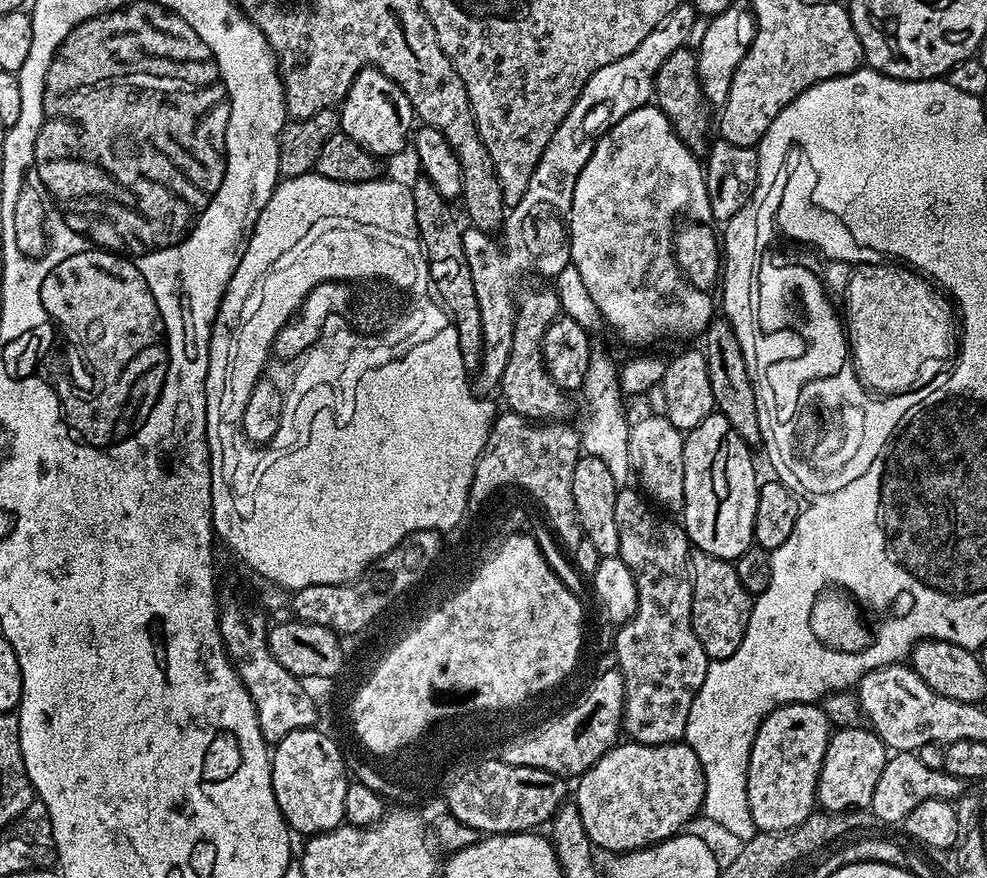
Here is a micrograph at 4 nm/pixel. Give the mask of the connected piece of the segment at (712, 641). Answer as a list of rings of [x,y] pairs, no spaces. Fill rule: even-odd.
[[[699,550],[689,551],[688,562],[692,574],[692,625],[702,650],[706,650],[709,661],[725,660],[742,646],[746,626],[752,613],[753,593],[738,582],[735,563],[711,556]]]

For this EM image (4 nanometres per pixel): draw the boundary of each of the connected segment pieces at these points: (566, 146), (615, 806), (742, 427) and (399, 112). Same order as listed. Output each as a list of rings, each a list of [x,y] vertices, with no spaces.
[[[684,2],[677,3],[676,9],[662,21],[660,25],[654,30],[650,30],[650,34],[646,34],[646,38],[637,48],[630,50],[630,54],[626,54],[626,58],[618,58],[618,62],[610,62],[610,66],[602,66],[602,70],[598,70],[586,82],[586,86],[582,86],[582,94],[578,94],[578,98],[574,102],[574,106],[570,106],[570,114],[566,114],[566,118],[558,126],[558,130],[554,130],[554,134],[550,138],[550,142],[546,146],[546,150],[542,150],[542,158],[538,158],[538,166],[534,166],[534,174],[530,178],[530,186],[526,186],[526,194],[522,194],[522,202],[511,205],[510,215],[507,217],[506,223],[502,229],[504,235],[504,248],[498,241],[489,233],[478,230],[477,228],[468,226],[462,231],[462,250],[466,250],[466,262],[470,266],[470,278],[474,278],[474,295],[478,297],[478,314],[482,316],[482,362],[480,363],[480,371],[475,373],[474,384],[481,393],[488,392],[499,385],[502,374],[506,370],[506,362],[510,362],[510,342],[514,342],[512,331],[514,330],[514,318],[516,317],[516,300],[512,296],[512,284],[516,284],[523,278],[527,272],[541,272],[542,275],[548,278],[555,278],[562,269],[570,264],[572,258],[572,245],[568,239],[568,215],[572,209],[572,199],[574,198],[574,186],[578,182],[578,174],[582,174],[582,170],[586,166],[586,162],[590,162],[590,154],[594,150],[596,140],[592,132],[588,129],[588,124],[604,124],[609,122],[621,120],[626,118],[626,114],[630,114],[634,110],[645,107],[653,99],[654,85],[656,82],[656,75],[662,66],[662,62],[666,62],[666,58],[670,58],[670,54],[674,54],[674,50],[685,47],[689,43],[688,39],[692,36],[692,27],[698,21],[698,13],[691,3],[684,4]]]
[[[635,742],[617,743],[610,751],[604,755],[590,770],[586,770],[583,776],[579,777],[574,784],[574,803],[578,806],[578,814],[582,814],[582,826],[586,826],[586,834],[591,838],[593,845],[597,849],[605,848],[605,853],[615,854],[618,852],[632,852],[636,848],[647,848],[654,844],[659,844],[661,840],[667,840],[670,836],[675,836],[688,823],[698,816],[704,807],[704,791],[706,782],[704,781],[704,771],[698,762],[698,754],[694,754],[687,742],[677,742],[675,744],[637,744]]]
[[[713,319],[705,329],[702,339],[702,351],[709,371],[710,387],[713,388],[715,409],[724,414],[732,429],[738,430],[739,437],[751,448],[759,447],[761,427],[758,426],[757,400],[754,398],[753,386],[745,366],[737,336],[733,334],[732,325],[725,319]]]
[[[364,68],[354,78],[350,90],[344,95],[342,103],[339,105],[340,131],[345,132],[354,142],[358,142],[367,152],[374,156],[387,158],[395,152],[400,152],[404,148],[404,139],[409,139],[414,128],[414,113],[410,98],[398,87],[385,72],[379,72],[377,68]]]

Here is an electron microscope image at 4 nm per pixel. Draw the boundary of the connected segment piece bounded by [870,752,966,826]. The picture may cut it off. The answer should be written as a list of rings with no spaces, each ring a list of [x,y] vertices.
[[[892,752],[882,766],[882,774],[878,774],[870,812],[875,819],[877,816],[884,824],[900,826],[910,814],[910,810],[914,810],[914,806],[931,800],[956,802],[965,792],[965,780],[954,778],[944,770],[930,770],[930,766],[923,764],[922,758],[918,758],[915,752]]]

